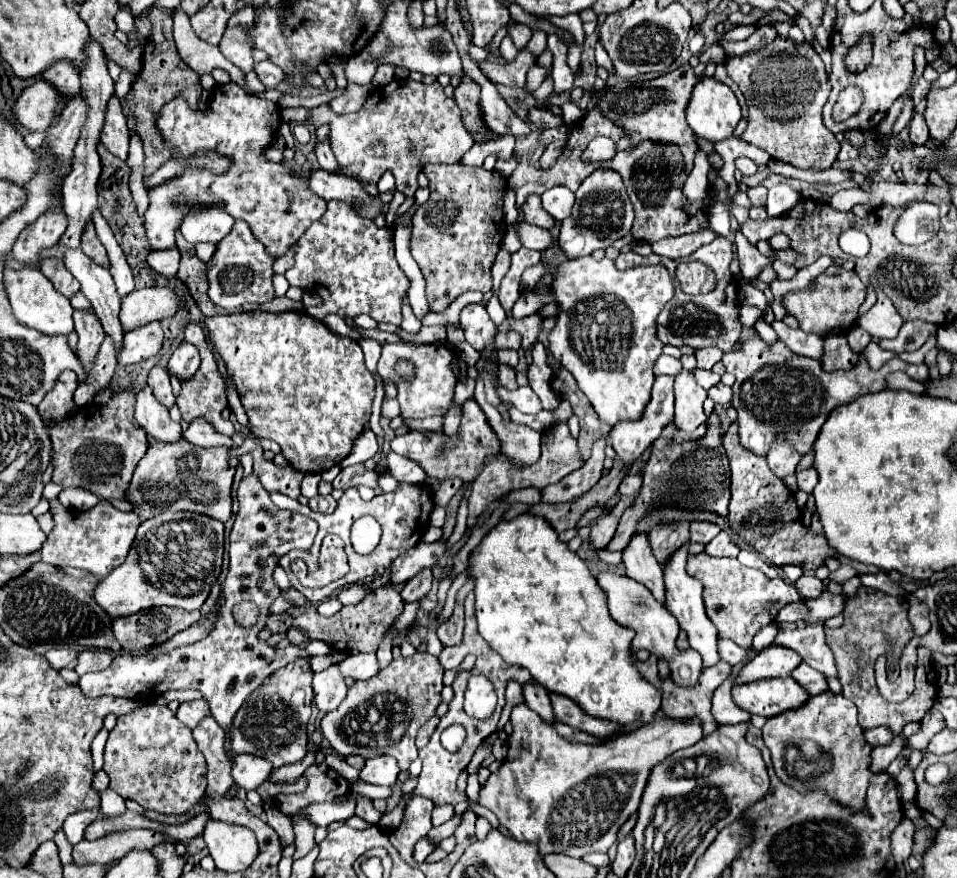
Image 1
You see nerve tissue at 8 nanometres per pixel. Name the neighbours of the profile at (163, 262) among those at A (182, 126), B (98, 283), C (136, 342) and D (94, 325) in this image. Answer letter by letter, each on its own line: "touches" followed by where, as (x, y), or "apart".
A: touches (166, 249)
B: apart
C: apart
D: apart

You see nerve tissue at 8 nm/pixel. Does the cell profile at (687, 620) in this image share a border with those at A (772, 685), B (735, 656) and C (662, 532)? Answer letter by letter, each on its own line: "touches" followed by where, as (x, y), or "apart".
A: apart
B: touches (717, 649)
C: touches (674, 551)

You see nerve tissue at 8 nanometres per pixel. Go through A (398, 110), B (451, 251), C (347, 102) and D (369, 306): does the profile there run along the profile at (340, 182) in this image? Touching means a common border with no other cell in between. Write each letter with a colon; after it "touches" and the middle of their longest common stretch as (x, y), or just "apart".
A: touches (349, 177)
B: apart
C: apart
D: touches (343, 201)

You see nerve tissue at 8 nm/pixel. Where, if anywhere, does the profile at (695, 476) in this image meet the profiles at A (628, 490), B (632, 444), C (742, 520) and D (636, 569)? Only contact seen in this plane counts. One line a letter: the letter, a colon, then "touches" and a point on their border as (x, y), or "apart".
A: touches (641, 486)
B: touches (661, 433)
C: touches (729, 473)
D: touches (629, 540)

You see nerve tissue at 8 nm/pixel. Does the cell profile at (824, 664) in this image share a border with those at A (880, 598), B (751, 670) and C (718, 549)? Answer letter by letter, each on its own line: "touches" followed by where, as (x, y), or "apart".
A: touches (830, 650)
B: touches (790, 648)
C: apart

